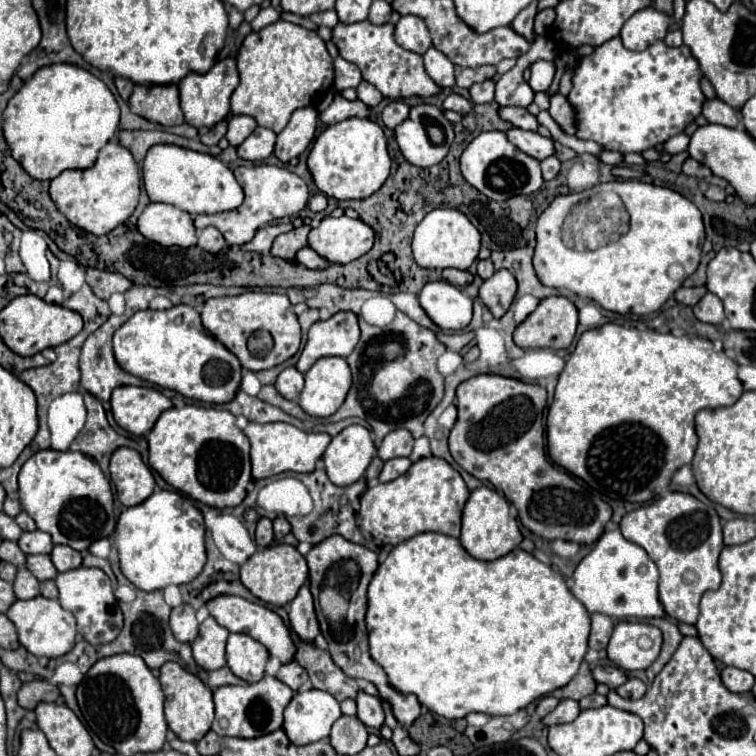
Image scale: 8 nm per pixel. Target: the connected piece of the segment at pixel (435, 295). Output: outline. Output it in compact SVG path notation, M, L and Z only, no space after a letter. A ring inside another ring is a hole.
M428 283L418 299L422 309L440 329L464 329L472 321L472 299L452 283Z

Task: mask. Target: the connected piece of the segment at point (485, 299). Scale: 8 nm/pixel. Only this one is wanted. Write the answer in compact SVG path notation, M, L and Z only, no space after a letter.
M508 269L496 271L480 287L480 299L490 309L490 313L500 319L516 295L516 279Z

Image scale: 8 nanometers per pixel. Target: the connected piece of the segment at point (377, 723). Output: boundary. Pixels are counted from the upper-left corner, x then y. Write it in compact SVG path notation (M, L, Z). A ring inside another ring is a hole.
M364 691L358 693L356 697L356 703L358 703L358 719L366 725L366 727L372 727L372 729L382 729L384 725L384 709L382 709L382 701L378 697L372 697Z

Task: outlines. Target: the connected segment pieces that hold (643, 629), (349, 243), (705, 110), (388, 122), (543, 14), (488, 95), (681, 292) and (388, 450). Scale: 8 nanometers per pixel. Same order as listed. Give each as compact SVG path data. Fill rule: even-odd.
M620 621L614 625L614 633L608 643L608 659L624 671L646 669L658 657L660 645L662 633L658 627L638 621ZM638 637L646 641L649 637L648 642L651 643L639 645Z
M326 215L308 235L308 245L330 263L350 263L374 245L374 231L362 219Z
M706 99L704 105L702 105L702 115L710 123L718 123L718 125L726 125L726 127L736 127L738 125L736 111L720 99Z
M390 101L382 111L382 121L388 129L396 129L400 123L404 123L410 115L410 107L404 101Z
M542 9L536 15L536 35L544 35L544 31L552 25L554 21L554 9Z
M488 79L484 83L476 83L468 91L470 91L470 99L472 99L474 105L478 105L478 103L490 103L494 99L494 81Z
M680 287L678 291L676 291L676 299L680 301L680 303L684 303L684 305L696 305L704 295L706 295L706 287L690 287L690 289L686 289L686 287Z
M396 429L384 437L382 445L378 447L378 457L382 461L394 459L394 457L410 457L412 447L414 447L412 433L406 429Z

